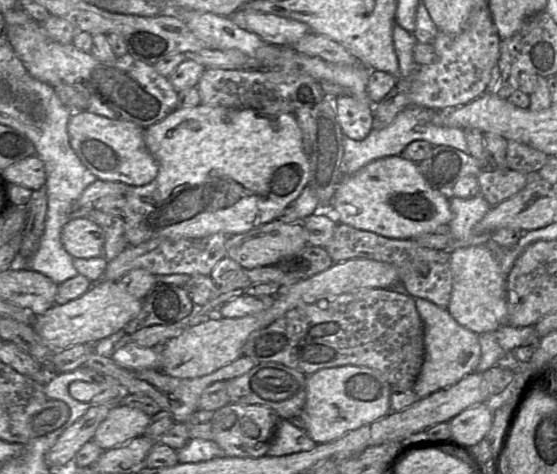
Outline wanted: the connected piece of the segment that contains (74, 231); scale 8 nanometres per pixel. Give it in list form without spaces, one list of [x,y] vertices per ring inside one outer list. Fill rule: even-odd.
[[[87,217],[69,220],[62,229],[61,241],[73,258],[90,259],[104,255],[104,232]]]

